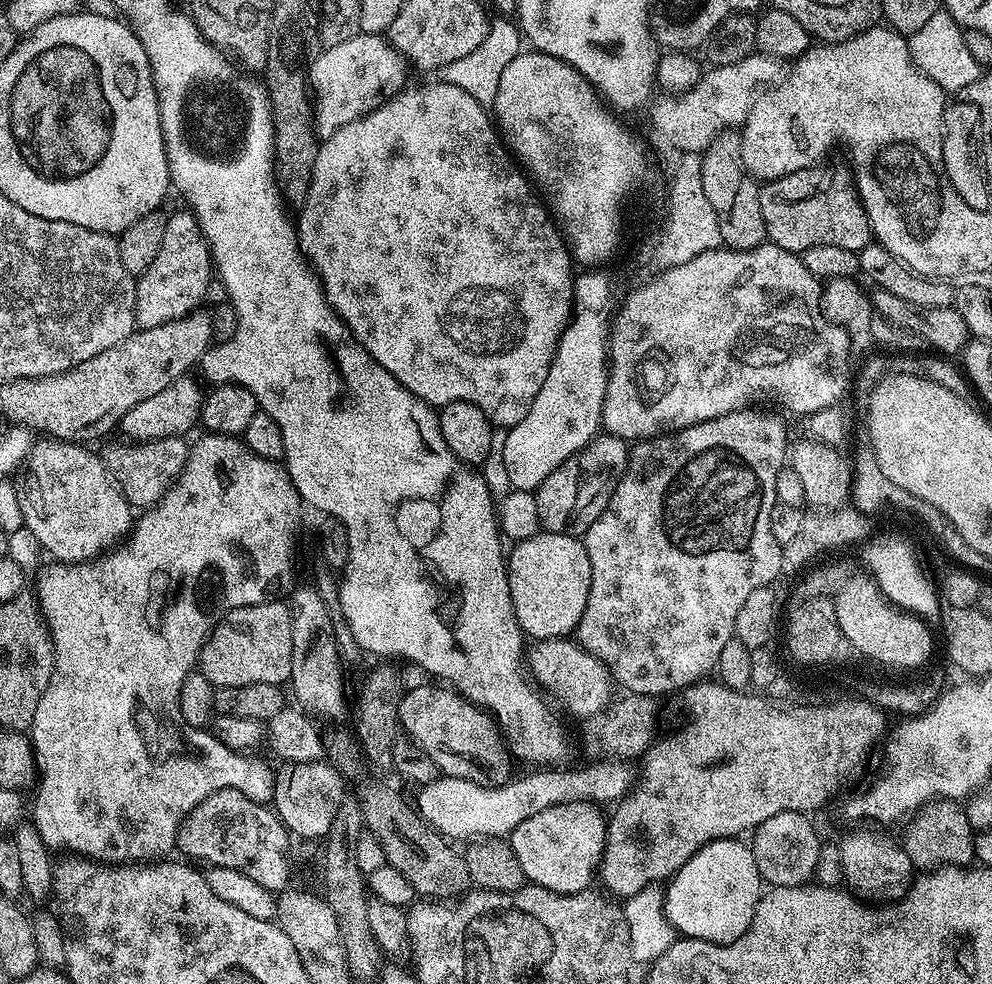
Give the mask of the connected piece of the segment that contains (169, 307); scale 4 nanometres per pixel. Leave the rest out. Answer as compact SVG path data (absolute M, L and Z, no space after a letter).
M190 210L183 211L168 216L166 234L162 234L162 246L158 246L154 262L150 262L150 266L136 281L136 322L140 328L162 326L174 318L182 318L187 312L193 311L199 305L196 303L208 292L208 279L213 279L214 265L212 254L208 251L208 242L202 234L195 214Z

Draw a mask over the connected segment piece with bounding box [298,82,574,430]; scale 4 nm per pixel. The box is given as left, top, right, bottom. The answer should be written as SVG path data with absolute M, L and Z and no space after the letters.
M437 82L424 84L421 88L405 87L381 108L375 108L370 114L342 126L317 147L310 194L306 194L304 208L298 213L298 239L301 252L310 261L311 267L320 279L324 297L342 317L344 325L387 372L394 374L394 378L398 378L398 382L402 382L402 386L410 390L410 394L433 406L452 406L455 400L461 400L462 403L468 404L464 406L478 410L479 415L483 416L489 425L507 430L522 422L522 418L526 418L528 408L534 402L538 390L542 390L542 382L546 382L546 374L552 365L560 335L564 333L565 326L572 318L574 261L567 245L558 244L558 237L561 235L559 231L534 234L530 236L530 240L522 240L514 248L480 248L478 236L474 238L474 234L466 234L468 230L462 230L458 224L452 224L452 220L440 218L438 210L434 210L434 204L424 202L422 198L424 172L440 172L446 164L490 164L502 159L504 152L506 156L505 145L500 142L495 144L492 140L480 140L477 144L468 144L468 132L493 131L493 121L489 113L487 116L484 112L487 112L485 105L470 98L466 90L453 84Z

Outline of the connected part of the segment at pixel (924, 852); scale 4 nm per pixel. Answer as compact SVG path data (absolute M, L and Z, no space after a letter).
M937 800L925 804L911 817L902 846L906 854L910 854L913 869L926 873L935 872L937 868L964 868L976 860L976 832L971 818L960 808L963 807L959 803Z

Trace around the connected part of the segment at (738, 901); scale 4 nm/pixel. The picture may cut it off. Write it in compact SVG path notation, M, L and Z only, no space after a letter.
M709 840L667 881L664 914L681 937L729 944L746 934L762 895L762 881L752 849L742 841Z

